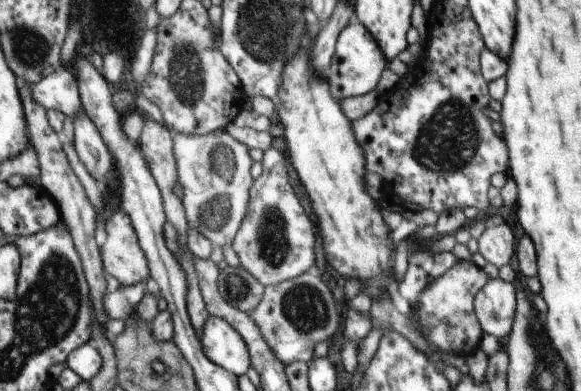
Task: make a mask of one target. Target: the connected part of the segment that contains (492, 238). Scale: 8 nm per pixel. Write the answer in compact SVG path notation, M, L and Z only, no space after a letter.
M508 224L488 225L479 238L478 245L478 252L498 268L506 264L513 264L516 255L514 235Z

